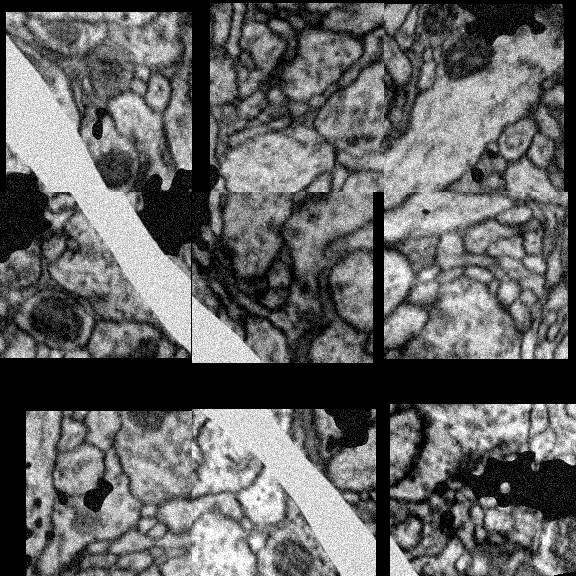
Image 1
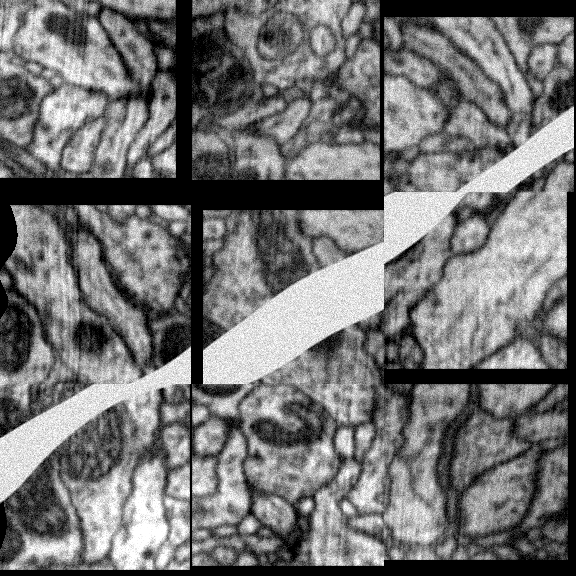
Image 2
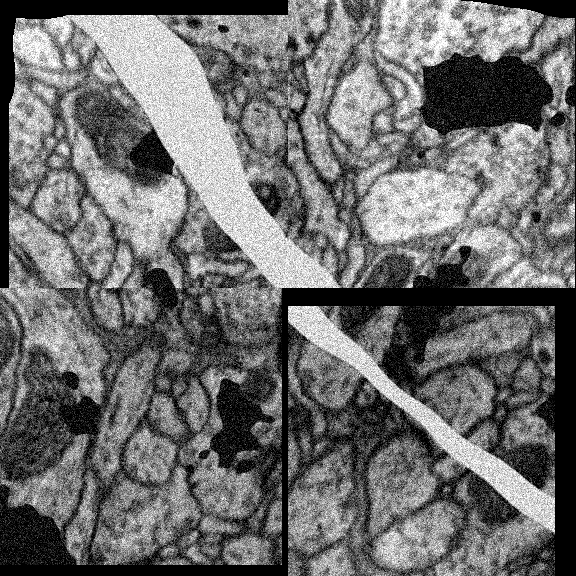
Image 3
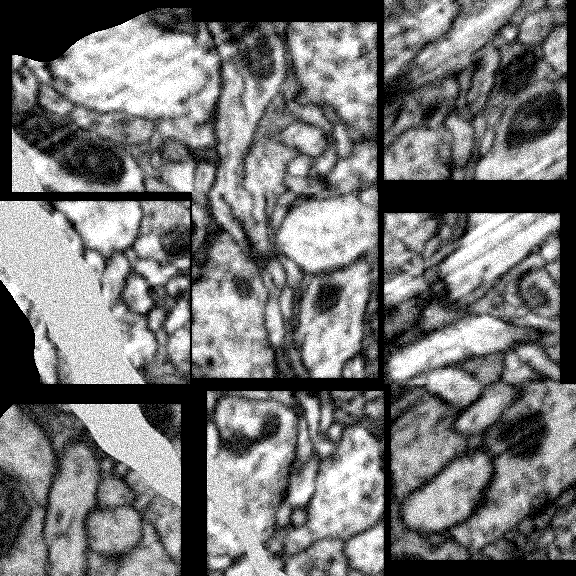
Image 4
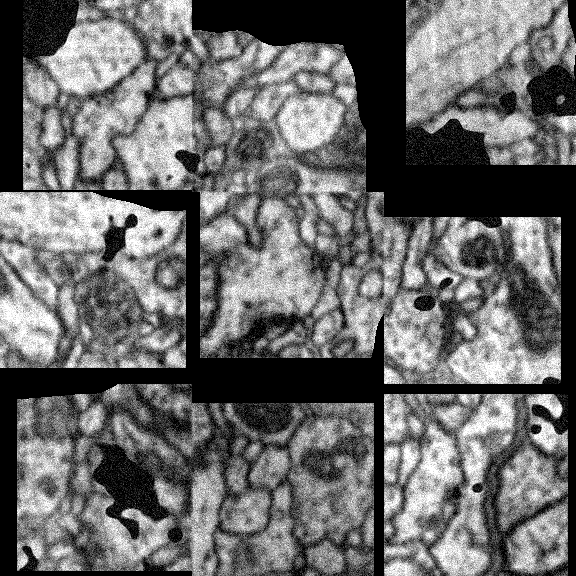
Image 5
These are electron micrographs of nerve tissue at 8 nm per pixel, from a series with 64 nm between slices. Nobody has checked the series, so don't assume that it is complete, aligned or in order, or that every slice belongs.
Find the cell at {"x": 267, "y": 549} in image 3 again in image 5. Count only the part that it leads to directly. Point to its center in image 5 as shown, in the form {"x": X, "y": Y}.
{"x": 327, "y": 557}

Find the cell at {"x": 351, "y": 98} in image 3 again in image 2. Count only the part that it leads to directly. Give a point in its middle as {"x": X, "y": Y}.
{"x": 285, "y": 125}

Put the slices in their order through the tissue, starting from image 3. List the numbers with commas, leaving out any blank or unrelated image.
3, 4, 1, 5, 2

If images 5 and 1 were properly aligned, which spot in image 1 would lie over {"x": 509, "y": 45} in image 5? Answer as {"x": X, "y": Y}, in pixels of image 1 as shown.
{"x": 478, "y": 147}

